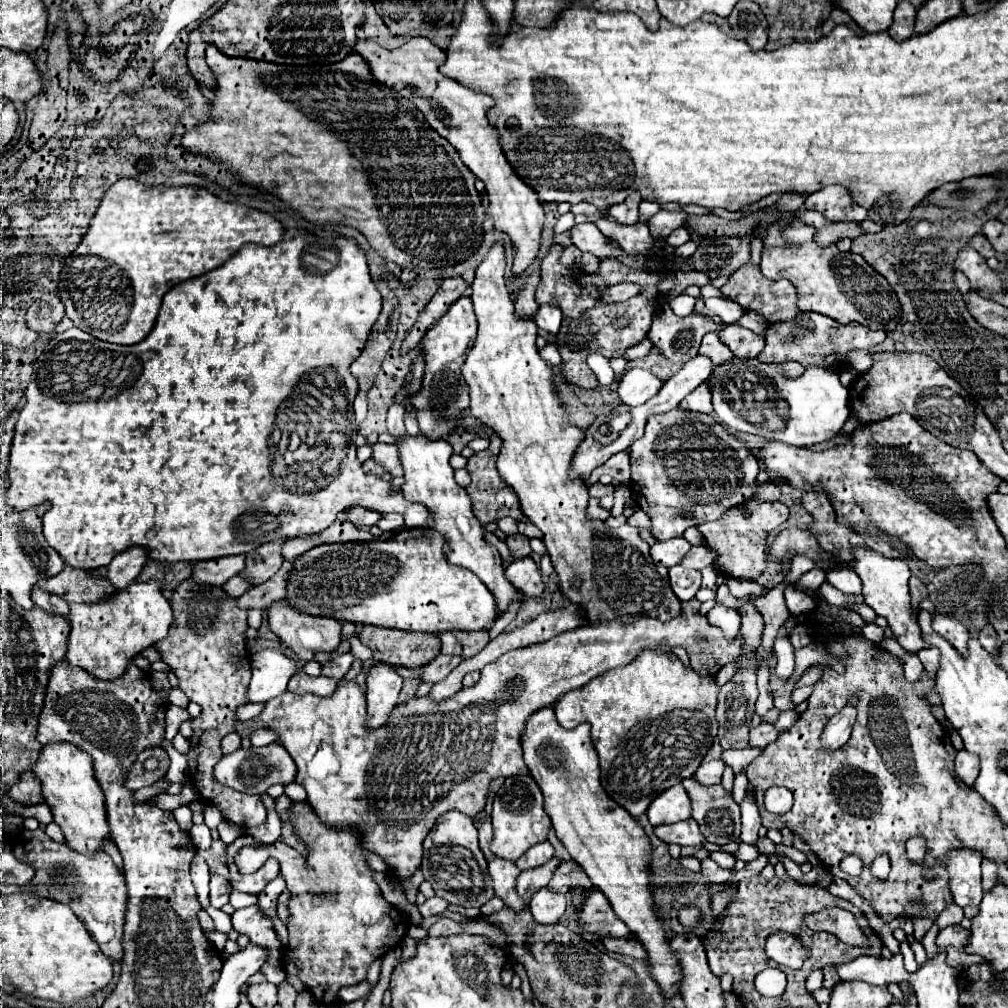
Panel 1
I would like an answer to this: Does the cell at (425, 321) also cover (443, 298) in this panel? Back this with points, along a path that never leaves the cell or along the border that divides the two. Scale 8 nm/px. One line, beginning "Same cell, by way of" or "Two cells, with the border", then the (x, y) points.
Same cell, by way of (439, 302)

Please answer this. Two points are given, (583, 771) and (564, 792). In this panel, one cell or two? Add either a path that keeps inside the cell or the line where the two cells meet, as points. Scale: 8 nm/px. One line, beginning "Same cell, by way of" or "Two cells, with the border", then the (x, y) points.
Same cell, by way of (566, 775)

